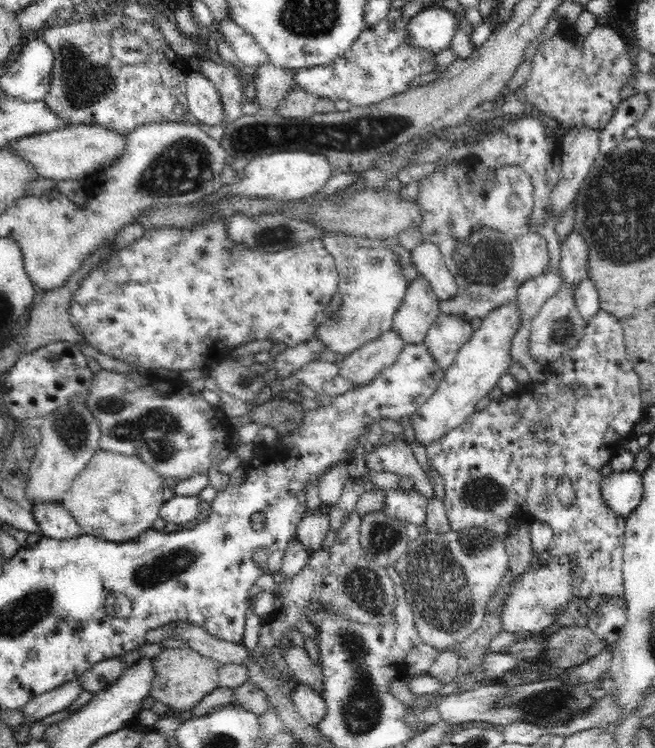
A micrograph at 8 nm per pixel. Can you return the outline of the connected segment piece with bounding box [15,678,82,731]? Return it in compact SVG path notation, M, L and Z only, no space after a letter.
M76 678L58 685L58 688L50 690L50 692L36 696L26 706L23 706L24 720L15 728L15 731L18 731L22 725L30 727L45 716L50 716L54 712L67 708L78 698L81 692L82 683L80 683L80 679Z

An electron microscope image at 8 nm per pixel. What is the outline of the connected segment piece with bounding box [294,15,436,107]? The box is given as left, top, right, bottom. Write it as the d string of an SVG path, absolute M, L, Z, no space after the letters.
M403 15L395 21L384 17L380 22L366 27L340 58L322 66L296 71L294 87L318 99L328 98L333 102L346 100L356 107L374 105L410 90L413 88L410 82L414 78L434 70L436 59L434 53L416 49L410 43L406 29L410 21L410 18Z

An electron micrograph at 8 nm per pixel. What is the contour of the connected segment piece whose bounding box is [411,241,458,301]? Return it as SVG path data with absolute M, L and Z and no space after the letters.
M423 241L413 249L411 257L418 274L428 279L438 301L448 301L456 297L458 284L435 244Z

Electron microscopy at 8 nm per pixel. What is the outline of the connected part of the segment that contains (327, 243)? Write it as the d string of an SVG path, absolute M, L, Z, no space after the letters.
M329 232L322 241L323 247L336 261L339 274L337 291L342 297L342 306L339 318L330 319L327 315L315 337L325 343L327 350L346 354L347 357L392 329L394 316L405 298L409 284L398 253L390 249L388 239L370 239L346 235L344 232Z

